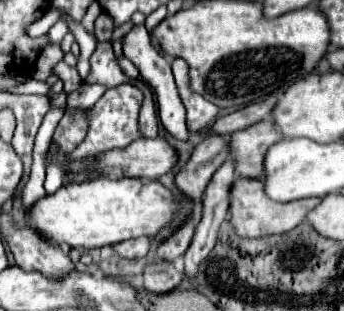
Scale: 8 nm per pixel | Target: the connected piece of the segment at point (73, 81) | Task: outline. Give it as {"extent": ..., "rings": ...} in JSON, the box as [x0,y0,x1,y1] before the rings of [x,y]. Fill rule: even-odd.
{"extent":[53,61,81,94],"rings":[[[59,61],[59,63],[53,67],[53,75],[57,75],[63,82],[67,94],[77,90],[79,85],[81,85],[81,79],[79,79],[76,67],[71,67],[63,63],[63,61]]]}

